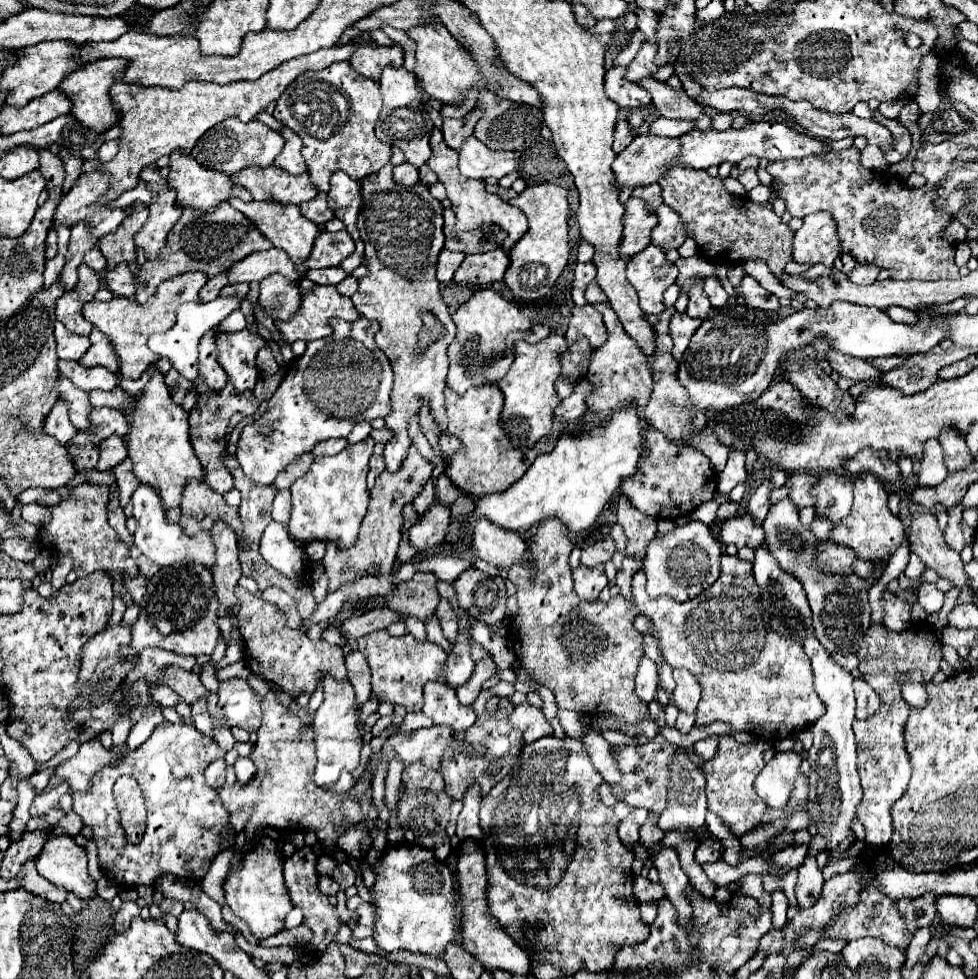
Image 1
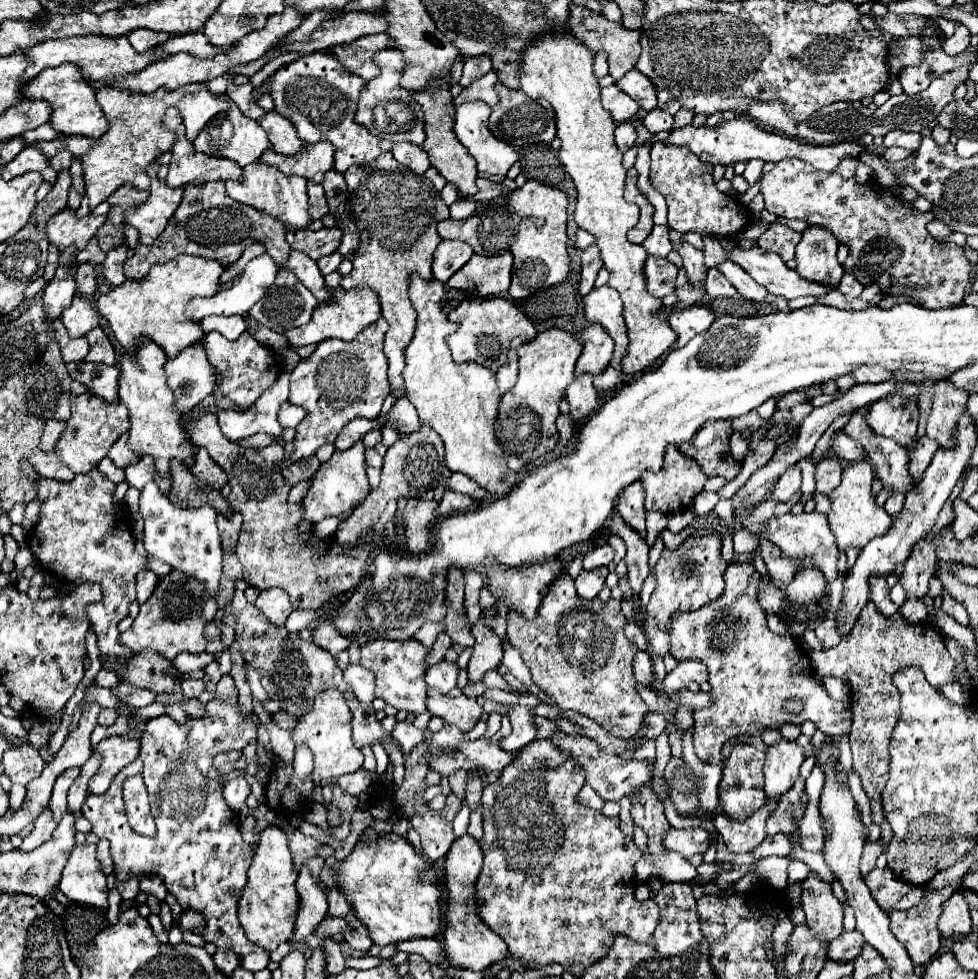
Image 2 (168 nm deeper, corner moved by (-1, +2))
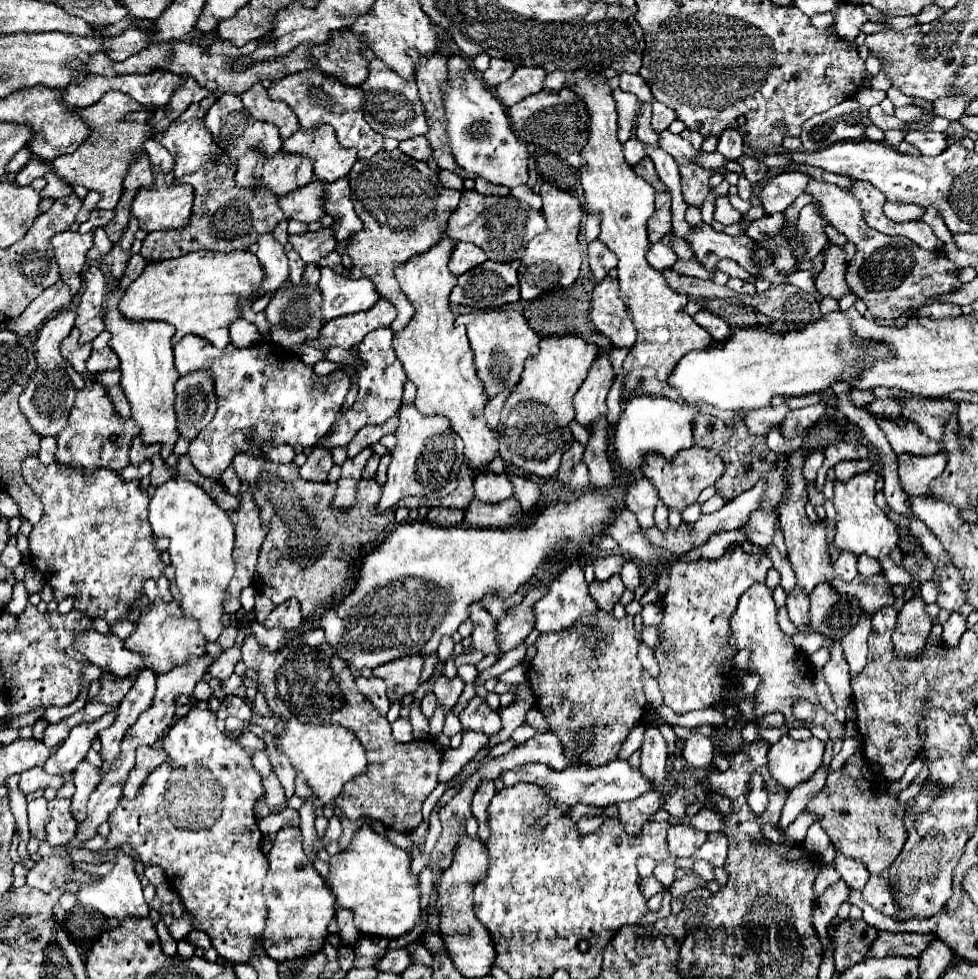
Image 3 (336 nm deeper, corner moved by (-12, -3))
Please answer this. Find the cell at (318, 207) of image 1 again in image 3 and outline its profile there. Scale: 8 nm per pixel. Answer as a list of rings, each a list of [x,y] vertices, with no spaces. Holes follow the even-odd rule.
[[[316,179],[308,187],[296,189],[292,193],[288,193],[286,197],[282,197],[278,201],[278,205],[284,211],[286,219],[296,219],[296,221],[302,221],[306,225],[316,223],[326,215],[326,211],[324,211],[324,187]]]

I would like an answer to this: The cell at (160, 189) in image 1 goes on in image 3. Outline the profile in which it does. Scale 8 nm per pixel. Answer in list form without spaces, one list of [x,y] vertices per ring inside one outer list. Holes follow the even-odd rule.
[[[156,183],[154,189],[140,189],[136,193],[132,215],[138,219],[140,229],[148,233],[180,229],[190,219],[192,201],[192,185]]]

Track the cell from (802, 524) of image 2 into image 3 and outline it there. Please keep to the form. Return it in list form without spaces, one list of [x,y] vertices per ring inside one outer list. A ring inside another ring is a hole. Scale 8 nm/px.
[[[758,509],[750,515],[748,523],[744,525],[744,531],[748,533],[748,541],[752,541],[758,547],[768,547],[772,543],[772,537],[778,527],[778,515],[776,511],[764,511]]]

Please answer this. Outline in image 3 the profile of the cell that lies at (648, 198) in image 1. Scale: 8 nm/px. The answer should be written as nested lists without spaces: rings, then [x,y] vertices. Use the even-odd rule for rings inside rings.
[[[644,103],[640,107],[640,115],[638,115],[638,121],[636,121],[636,137],[644,143],[644,145],[650,145],[650,147],[656,147],[660,143],[660,133],[656,133],[652,127],[650,127],[650,115],[652,115],[652,107],[650,103]]]

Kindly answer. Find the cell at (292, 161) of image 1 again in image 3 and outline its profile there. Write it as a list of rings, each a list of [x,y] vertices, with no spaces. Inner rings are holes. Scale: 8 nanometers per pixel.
[[[256,83],[256,87],[250,87],[244,95],[240,95],[244,107],[260,121],[272,123],[280,129],[280,137],[288,139],[292,133],[300,129],[300,123],[294,115],[294,111],[282,103],[282,101],[272,101],[266,93],[266,89]]]

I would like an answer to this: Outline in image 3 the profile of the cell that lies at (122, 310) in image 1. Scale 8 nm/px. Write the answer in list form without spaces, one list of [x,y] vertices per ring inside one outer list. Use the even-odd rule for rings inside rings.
[[[194,251],[182,255],[178,259],[166,259],[158,263],[146,265],[144,273],[126,289],[124,297],[118,303],[118,311],[128,321],[166,321],[176,327],[172,337],[172,345],[178,343],[180,337],[192,333],[196,337],[208,339],[214,347],[224,349],[230,343],[228,325],[238,317],[238,299],[252,299],[252,291],[260,285],[264,273],[260,261],[250,251],[230,251],[230,253],[212,253],[212,251]]]

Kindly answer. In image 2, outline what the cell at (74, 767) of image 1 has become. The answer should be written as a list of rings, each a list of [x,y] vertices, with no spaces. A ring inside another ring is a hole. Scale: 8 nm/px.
[[[111,736],[99,742],[95,750],[103,756],[101,770],[89,780],[89,794],[105,794],[113,778],[139,756],[141,742],[133,736]]]

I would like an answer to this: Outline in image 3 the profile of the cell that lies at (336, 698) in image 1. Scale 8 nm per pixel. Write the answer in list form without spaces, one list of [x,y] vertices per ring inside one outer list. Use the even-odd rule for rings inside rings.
[[[288,719],[284,733],[278,737],[278,743],[288,755],[294,769],[302,773],[306,783],[318,795],[322,805],[334,801],[336,795],[342,791],[344,783],[352,781],[356,775],[362,775],[368,769],[366,753],[360,739],[356,739],[352,731],[340,725],[320,725],[320,723],[308,725],[300,723],[298,719]]]

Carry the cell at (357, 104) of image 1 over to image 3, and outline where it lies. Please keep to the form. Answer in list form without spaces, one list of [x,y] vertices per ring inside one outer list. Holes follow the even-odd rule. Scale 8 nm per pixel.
[[[318,67],[300,71],[294,75],[286,75],[284,79],[274,81],[268,89],[268,95],[274,101],[284,101],[286,105],[290,105],[292,111],[298,115],[302,129],[332,125],[336,131],[338,143],[346,149],[350,147],[358,149],[358,159],[370,159],[372,155],[384,149],[384,137],[372,131],[372,127],[364,121],[362,89],[348,87],[338,79],[332,79],[332,75],[324,75],[324,71],[320,71]]]

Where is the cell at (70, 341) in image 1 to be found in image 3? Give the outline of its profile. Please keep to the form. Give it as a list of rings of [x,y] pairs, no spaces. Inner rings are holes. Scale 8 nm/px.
[[[74,327],[70,331],[70,335],[62,341],[60,349],[62,349],[62,357],[72,363],[74,371],[78,371],[80,375],[84,375],[86,373],[86,359],[92,353],[92,345],[90,343],[80,345],[78,339],[80,339],[80,331],[76,331],[76,327]]]

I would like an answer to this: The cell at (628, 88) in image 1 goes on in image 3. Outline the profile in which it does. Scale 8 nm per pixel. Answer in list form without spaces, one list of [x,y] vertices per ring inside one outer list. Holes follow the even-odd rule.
[[[620,89],[612,91],[612,97],[616,101],[616,111],[618,111],[618,139],[620,143],[628,141],[632,137],[634,121],[640,109],[640,101],[632,93],[624,93]]]

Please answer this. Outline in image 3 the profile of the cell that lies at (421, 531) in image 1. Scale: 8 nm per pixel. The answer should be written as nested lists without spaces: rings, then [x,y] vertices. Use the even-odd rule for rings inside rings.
[[[472,499],[464,509],[464,525],[468,527],[508,527],[516,523],[516,517],[522,515],[522,509],[516,499],[500,503],[482,503]]]

